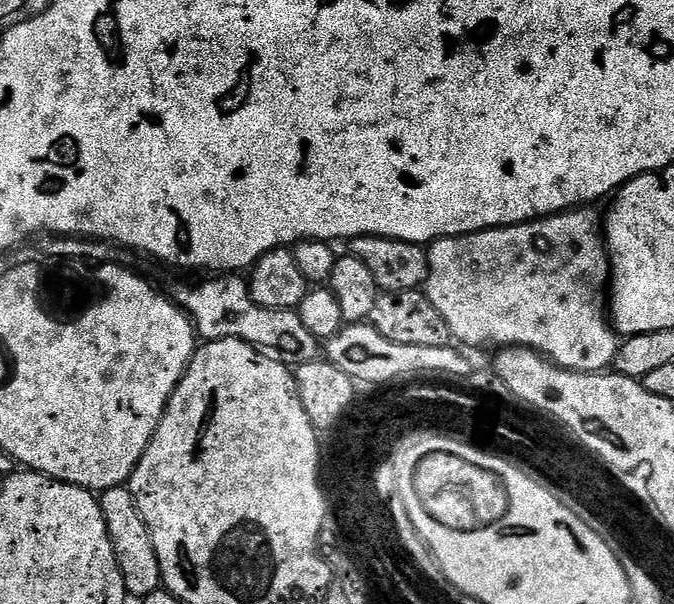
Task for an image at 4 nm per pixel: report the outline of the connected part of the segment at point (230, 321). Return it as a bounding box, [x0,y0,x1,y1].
[175,274,322,366]

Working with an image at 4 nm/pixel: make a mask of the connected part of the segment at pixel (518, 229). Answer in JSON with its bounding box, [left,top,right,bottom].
[422,206,621,372]

